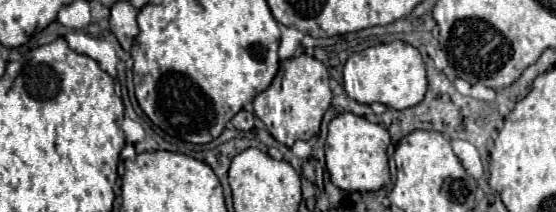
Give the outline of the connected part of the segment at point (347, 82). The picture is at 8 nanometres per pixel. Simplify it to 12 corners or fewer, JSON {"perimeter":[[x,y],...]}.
{"perimeter":[[400,40],[352,54],[344,90],[406,110],[426,94],[420,52]]}

